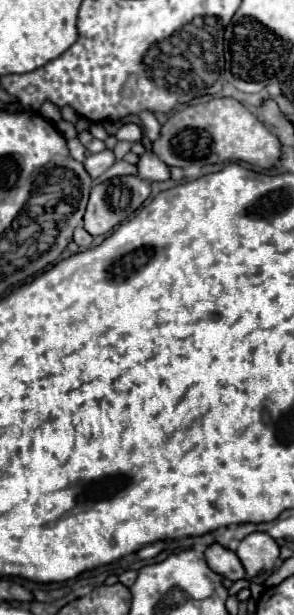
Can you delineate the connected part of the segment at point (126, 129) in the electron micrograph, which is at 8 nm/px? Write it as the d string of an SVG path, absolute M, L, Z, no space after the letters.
M123 124L115 136L117 136L117 140L141 142L141 136L143 136L143 132L141 132L141 128L139 128L137 124Z

